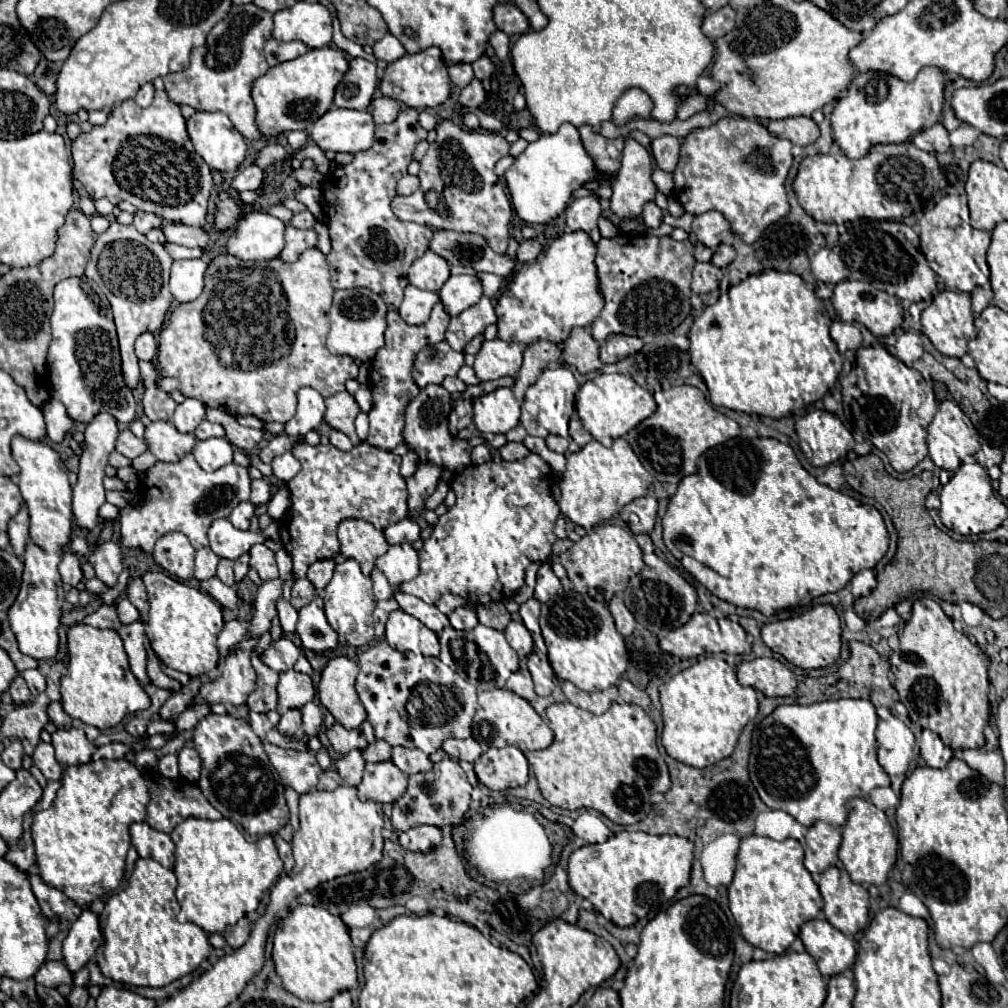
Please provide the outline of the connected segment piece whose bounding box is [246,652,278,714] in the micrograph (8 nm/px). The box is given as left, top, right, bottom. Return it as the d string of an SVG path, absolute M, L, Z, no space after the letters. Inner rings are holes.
M256 652L252 654L252 666L258 672L258 688L250 694L246 704L250 706L252 712L258 712L258 714L276 710L276 706L278 706L278 692L276 692L278 672L264 666L264 662L256 656Z

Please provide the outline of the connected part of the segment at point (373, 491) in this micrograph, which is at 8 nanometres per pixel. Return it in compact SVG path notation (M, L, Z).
M302 442L292 454L300 460L302 470L288 482L290 510L278 522L278 532L286 552L294 560L294 578L304 578L312 562L338 554L336 528L342 520L362 518L374 528L384 530L406 518L406 482L400 476L400 456L362 442L350 452L342 452L332 444L310 446Z

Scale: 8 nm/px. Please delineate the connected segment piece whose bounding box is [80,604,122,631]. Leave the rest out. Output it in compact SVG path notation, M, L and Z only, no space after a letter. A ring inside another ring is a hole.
M114 604L102 605L97 611L85 617L80 623L100 629L114 629L116 631L122 626Z

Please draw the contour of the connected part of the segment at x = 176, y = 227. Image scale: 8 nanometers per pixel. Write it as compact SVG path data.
M166 224L162 228L166 242L174 242L180 246L188 246L188 248L206 248L208 246L208 232L204 228L196 228L196 226L186 226L186 224Z

